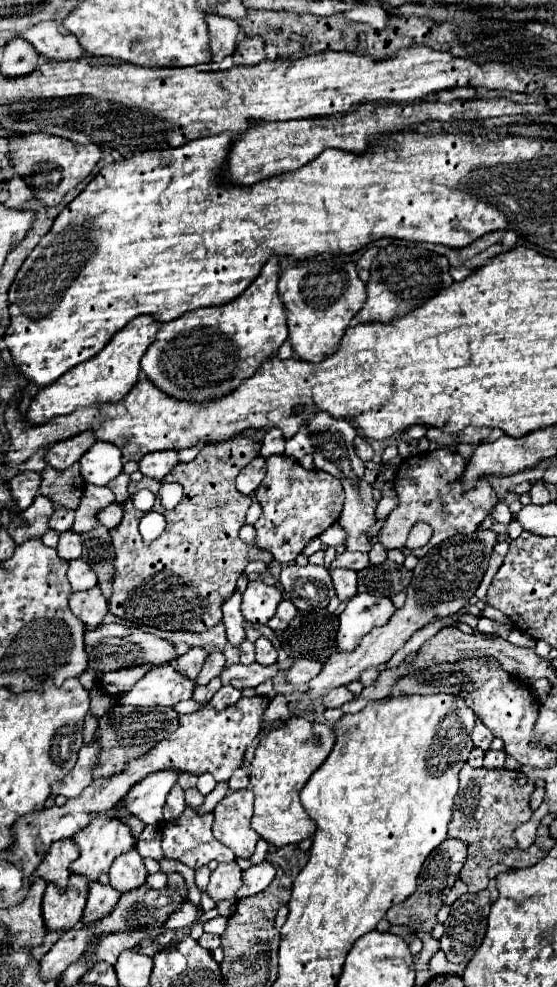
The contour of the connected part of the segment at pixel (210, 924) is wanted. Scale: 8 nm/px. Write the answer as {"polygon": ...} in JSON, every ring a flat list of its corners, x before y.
{"polygon":[[214,917,214,919,210,919,210,921,206,921,204,923,204,933,216,933,216,935,220,935,224,929,226,929,226,917]]}

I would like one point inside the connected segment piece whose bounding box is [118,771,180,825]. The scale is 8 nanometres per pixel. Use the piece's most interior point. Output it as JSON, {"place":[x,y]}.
{"place":[146,799]}

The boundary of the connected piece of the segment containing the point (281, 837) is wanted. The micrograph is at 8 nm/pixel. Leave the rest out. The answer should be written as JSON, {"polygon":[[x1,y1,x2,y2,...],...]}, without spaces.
{"polygon":[[278,695,270,701,262,719,264,725,272,725,272,721,284,721,284,725,278,725,268,735,260,737,260,747,256,747,254,759,250,763,250,787,254,791,252,829,268,843,284,847,290,843,300,843,312,837,316,831,316,823,308,817,300,803,300,791,310,775,330,755,336,735,326,723,316,723,294,715,288,709,284,695]]}

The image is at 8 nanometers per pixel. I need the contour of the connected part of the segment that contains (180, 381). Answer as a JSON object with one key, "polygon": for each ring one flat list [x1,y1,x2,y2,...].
{"polygon":[[272,257,254,283,234,301,220,307,196,309,164,323,154,345,142,357,146,377,158,389,182,401,212,401,234,391,288,337,284,305,276,287,278,275,278,257]]}

